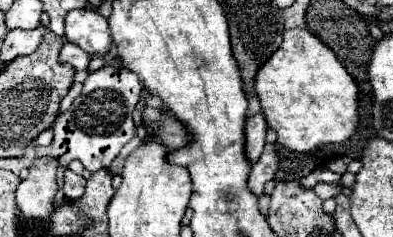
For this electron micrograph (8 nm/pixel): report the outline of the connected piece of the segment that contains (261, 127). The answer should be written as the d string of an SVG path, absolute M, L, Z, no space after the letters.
M258 112L254 118L246 122L246 156L250 162L256 162L266 144L266 118Z

